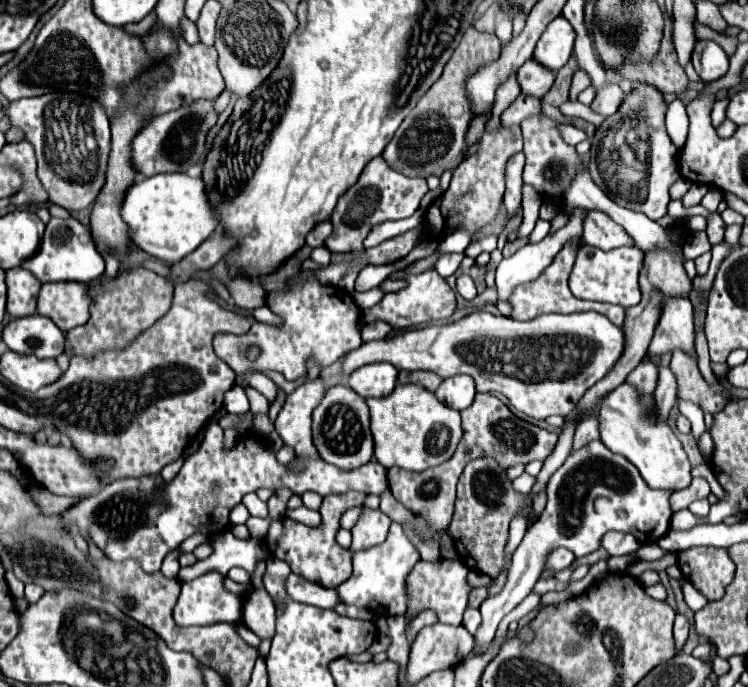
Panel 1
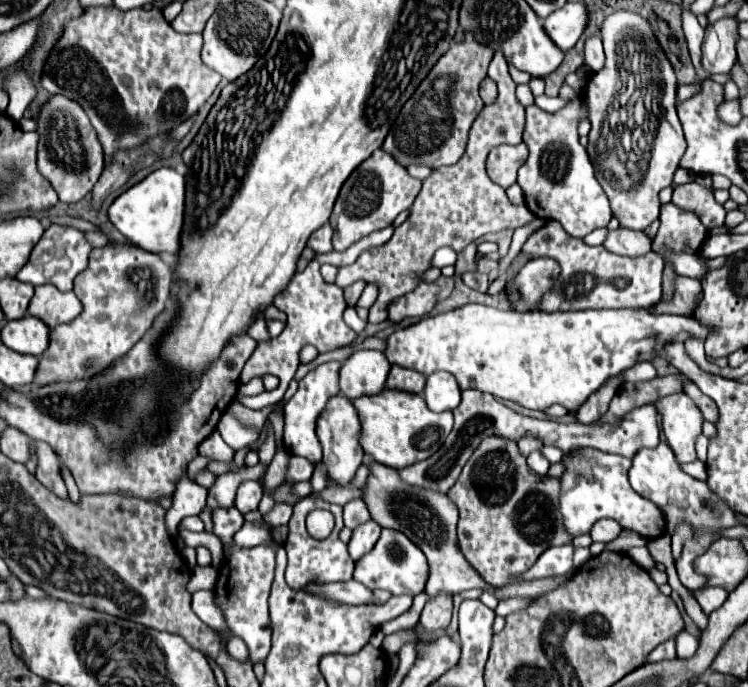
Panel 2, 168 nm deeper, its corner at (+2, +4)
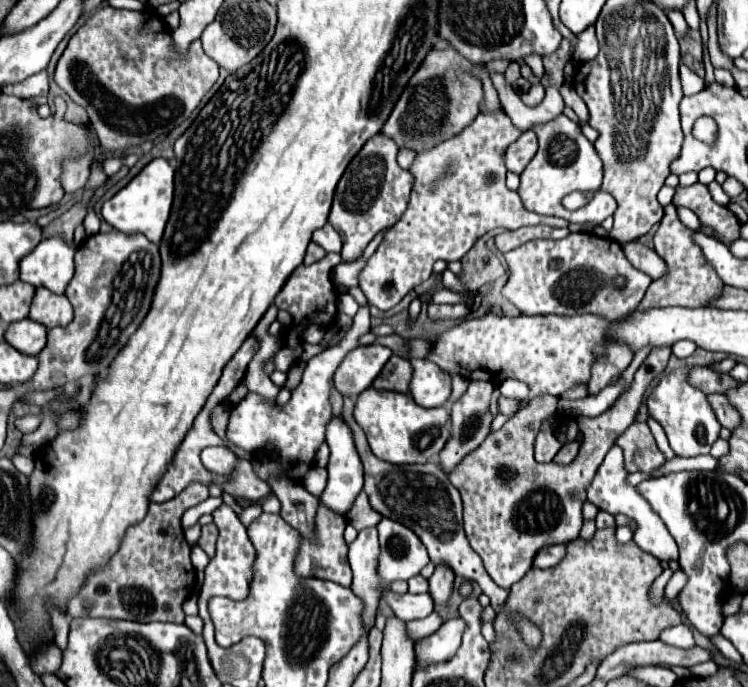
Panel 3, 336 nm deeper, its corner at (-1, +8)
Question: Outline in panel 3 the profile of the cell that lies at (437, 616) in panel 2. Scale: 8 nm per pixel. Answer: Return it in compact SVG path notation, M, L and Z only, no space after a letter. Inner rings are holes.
M437 566L429 578L429 594L437 606L447 606L453 594L453 572L447 566Z

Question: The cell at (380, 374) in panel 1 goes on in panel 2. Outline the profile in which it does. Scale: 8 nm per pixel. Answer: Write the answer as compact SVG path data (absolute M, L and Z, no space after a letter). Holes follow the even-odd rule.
M360 350L354 352L340 368L340 394L354 400L360 396L378 394L384 390L390 362L382 352Z

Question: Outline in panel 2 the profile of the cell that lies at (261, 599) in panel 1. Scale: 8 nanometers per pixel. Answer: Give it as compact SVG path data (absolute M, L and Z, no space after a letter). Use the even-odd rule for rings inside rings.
M218 508L212 514L212 532L220 538L224 546L224 564L218 570L218 580L214 586L214 604L222 610L228 632L216 632L224 644L228 636L238 636L248 646L250 664L264 662L270 652L270 618L268 618L268 594L274 578L274 548L240 548L234 544L234 534L242 528L244 518L236 508Z

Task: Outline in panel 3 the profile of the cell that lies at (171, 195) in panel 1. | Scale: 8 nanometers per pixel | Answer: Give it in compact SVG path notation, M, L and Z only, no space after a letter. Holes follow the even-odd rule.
M157 158L149 162L123 190L119 190L111 200L107 200L103 204L101 214L119 232L125 232L125 234L141 232L151 242L159 244L161 234L165 230L165 222L169 220L169 214L171 214L173 192L175 192L175 170L167 160Z

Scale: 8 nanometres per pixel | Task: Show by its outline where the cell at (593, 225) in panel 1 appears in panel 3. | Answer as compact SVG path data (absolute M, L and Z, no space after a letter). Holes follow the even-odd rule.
M625 242L625 244L621 244L621 248L625 250L627 260L637 270L649 274L653 280L661 278L667 272L665 262L657 256L657 252L653 248L647 248L643 242Z

